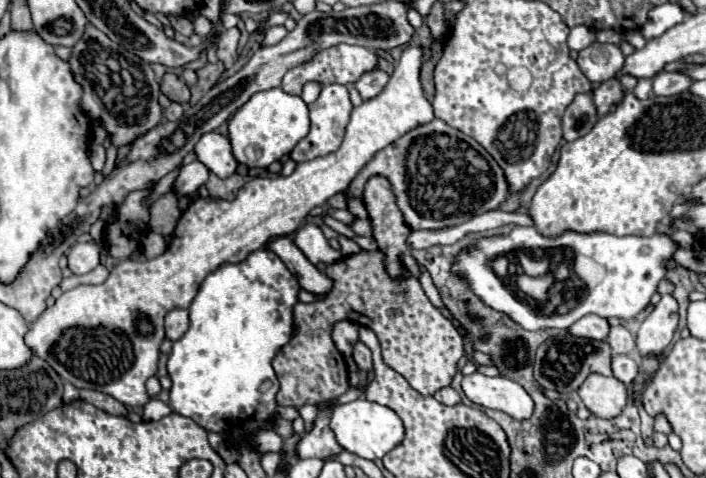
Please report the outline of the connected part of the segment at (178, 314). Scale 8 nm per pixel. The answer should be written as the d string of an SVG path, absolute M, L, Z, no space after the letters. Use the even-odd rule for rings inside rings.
M173 308L165 316L165 334L169 340L179 340L189 328L189 312L185 308Z

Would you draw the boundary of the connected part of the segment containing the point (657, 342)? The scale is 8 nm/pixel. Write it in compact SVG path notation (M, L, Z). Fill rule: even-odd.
M671 294L661 296L661 300L655 304L655 310L641 322L635 344L641 358L647 356L659 356L665 352L665 348L671 344L675 328L677 328L677 302Z

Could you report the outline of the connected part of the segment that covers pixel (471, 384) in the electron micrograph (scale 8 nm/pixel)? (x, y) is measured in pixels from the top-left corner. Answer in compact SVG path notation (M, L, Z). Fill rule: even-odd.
M475 372L471 376L465 376L461 386L467 398L479 406L501 410L515 420L529 420L533 416L533 398L515 380L489 378Z

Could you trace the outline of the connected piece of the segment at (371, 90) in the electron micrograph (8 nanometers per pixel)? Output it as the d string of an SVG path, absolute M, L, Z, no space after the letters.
M373 70L373 72L363 74L355 82L355 88L359 90L359 94L361 94L363 100L371 100L371 98L375 98L385 88L387 80L389 80L389 76L383 70Z

